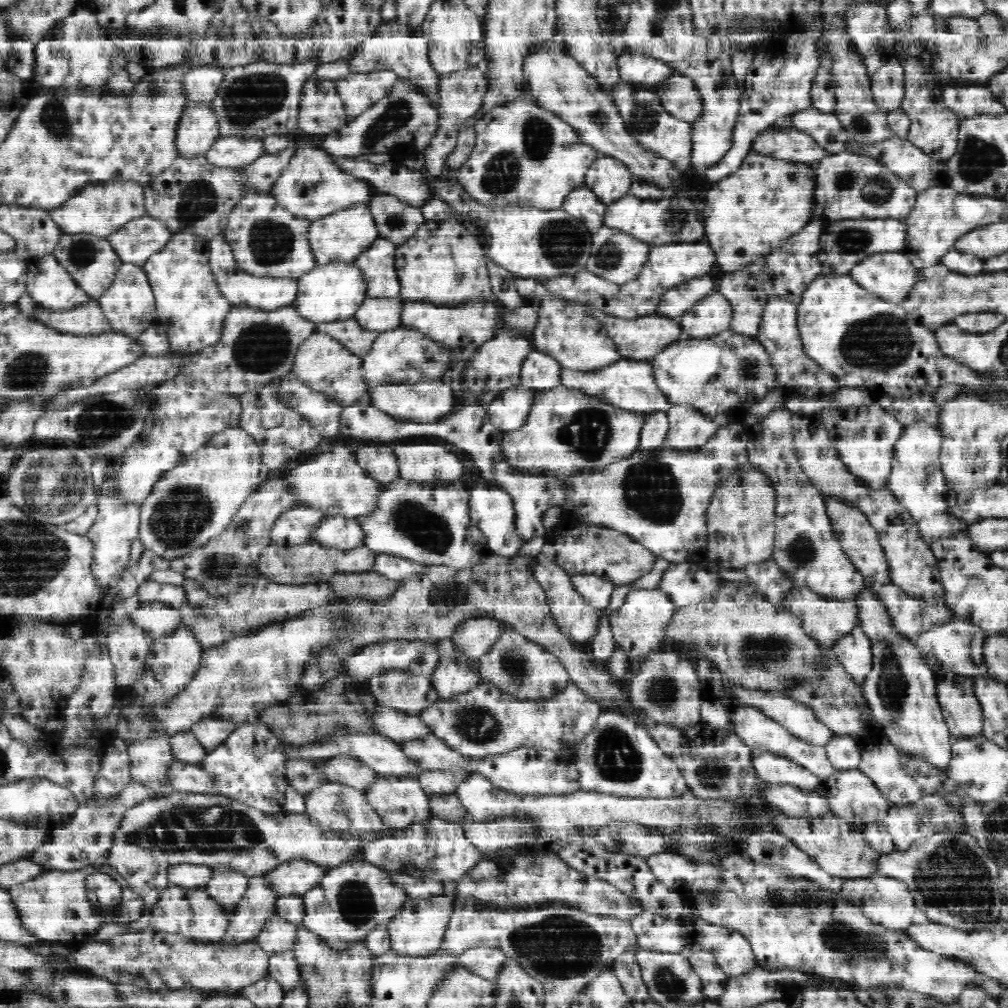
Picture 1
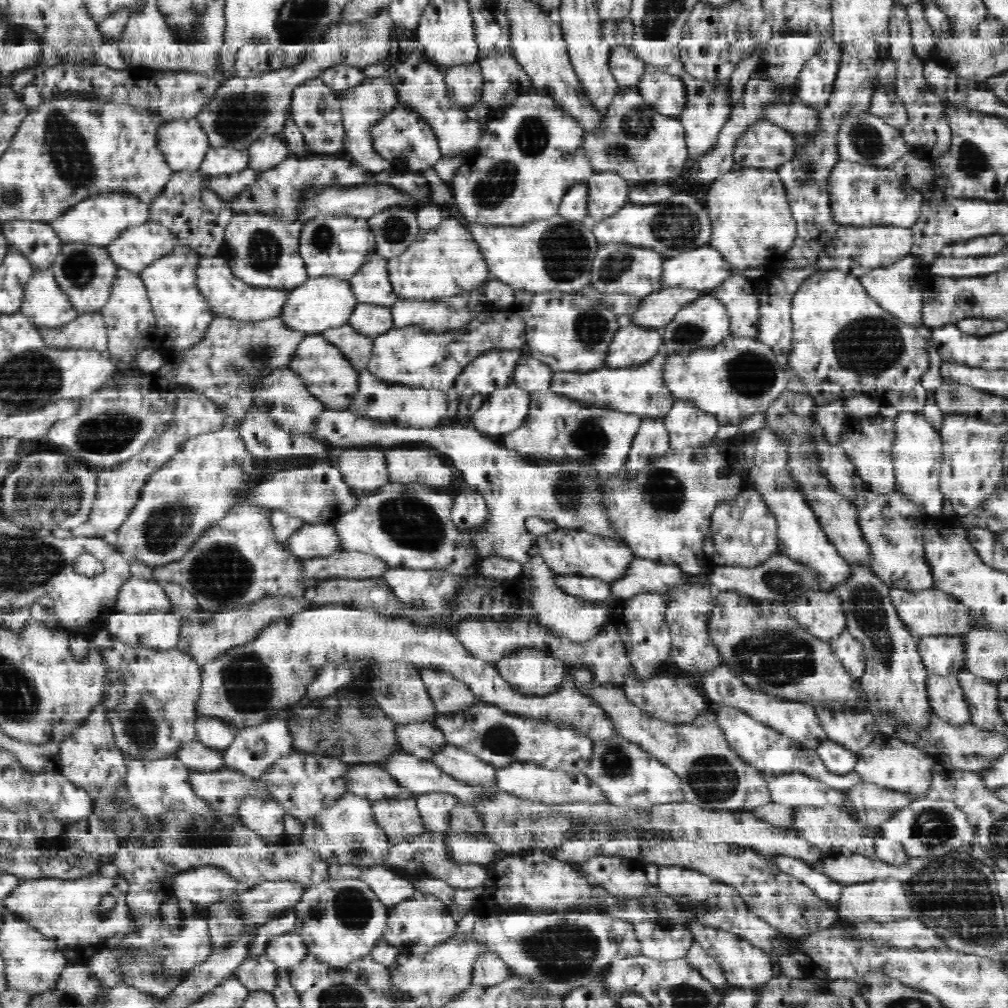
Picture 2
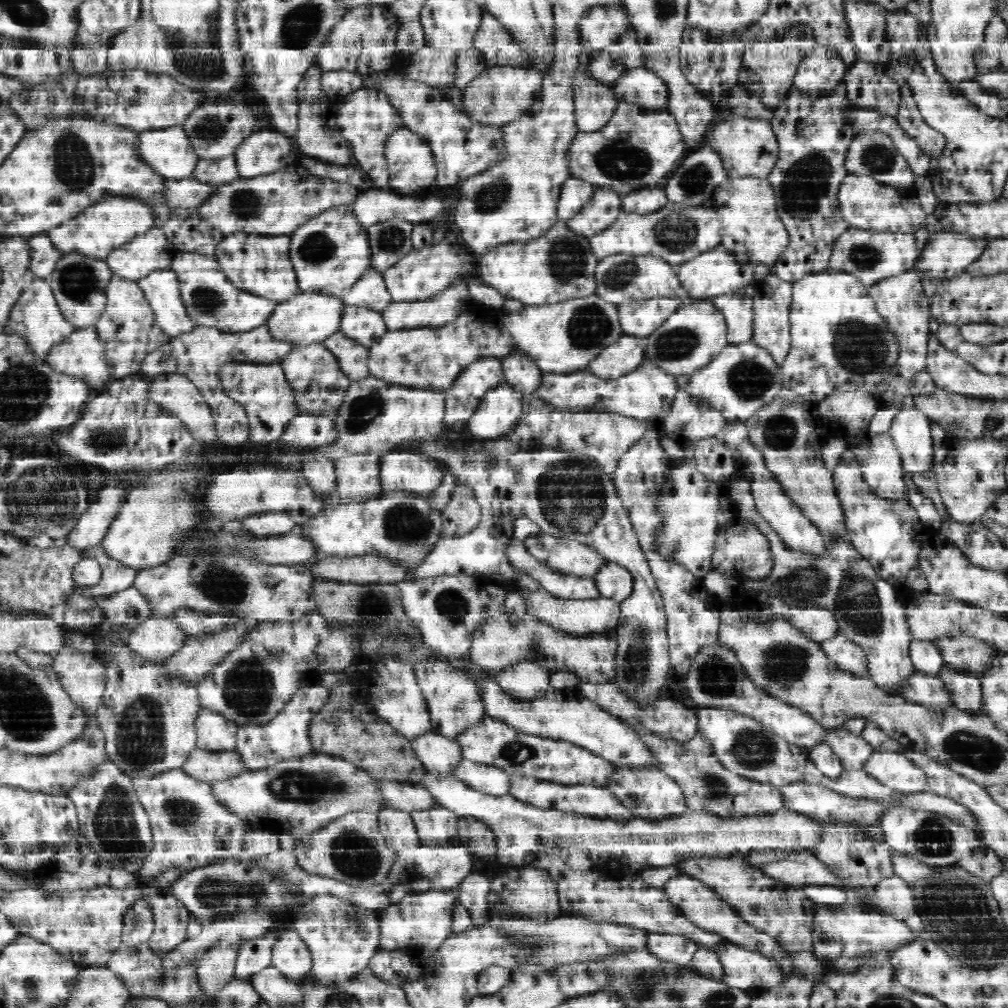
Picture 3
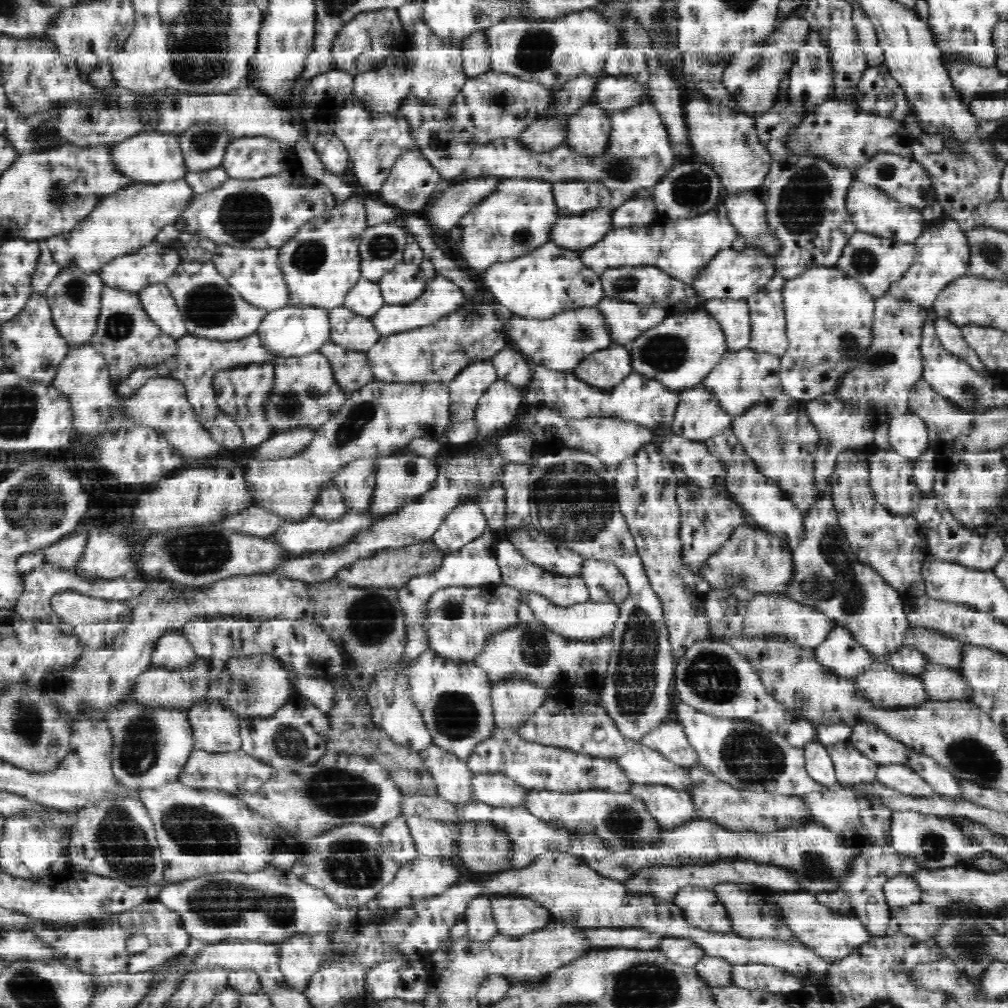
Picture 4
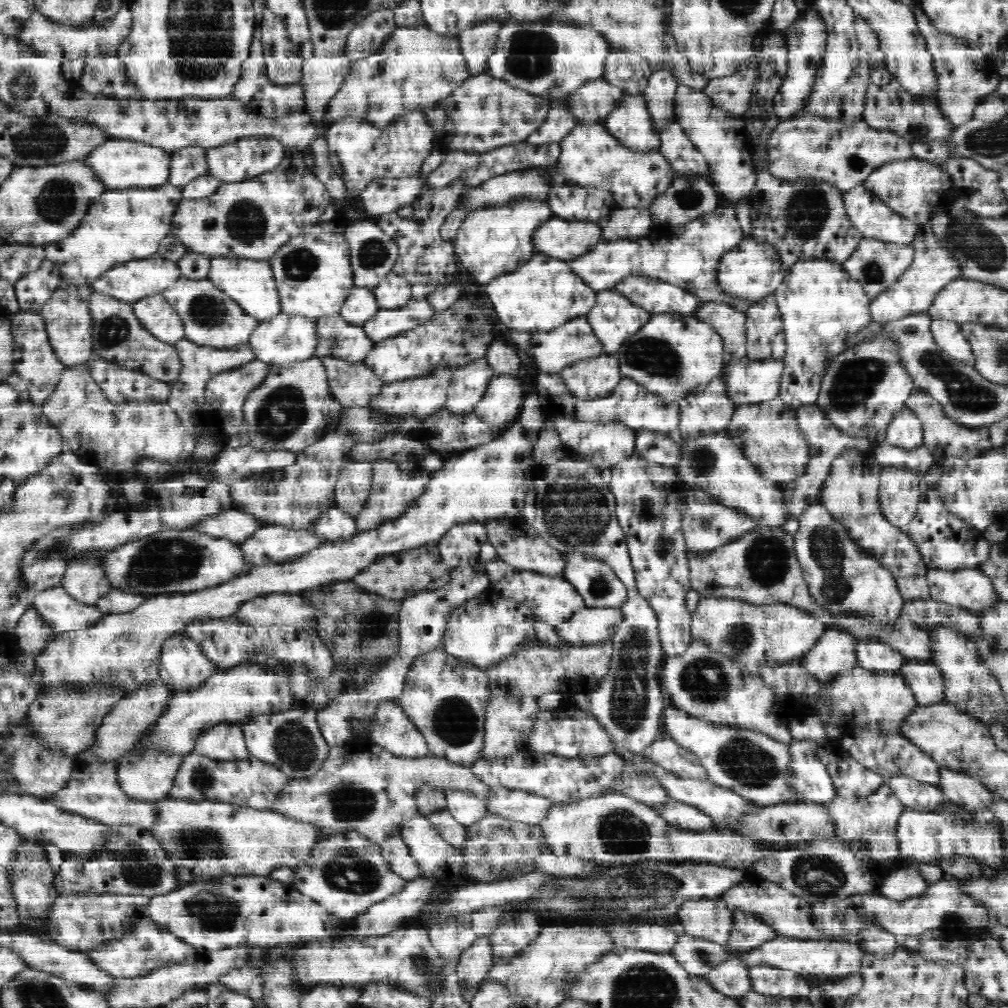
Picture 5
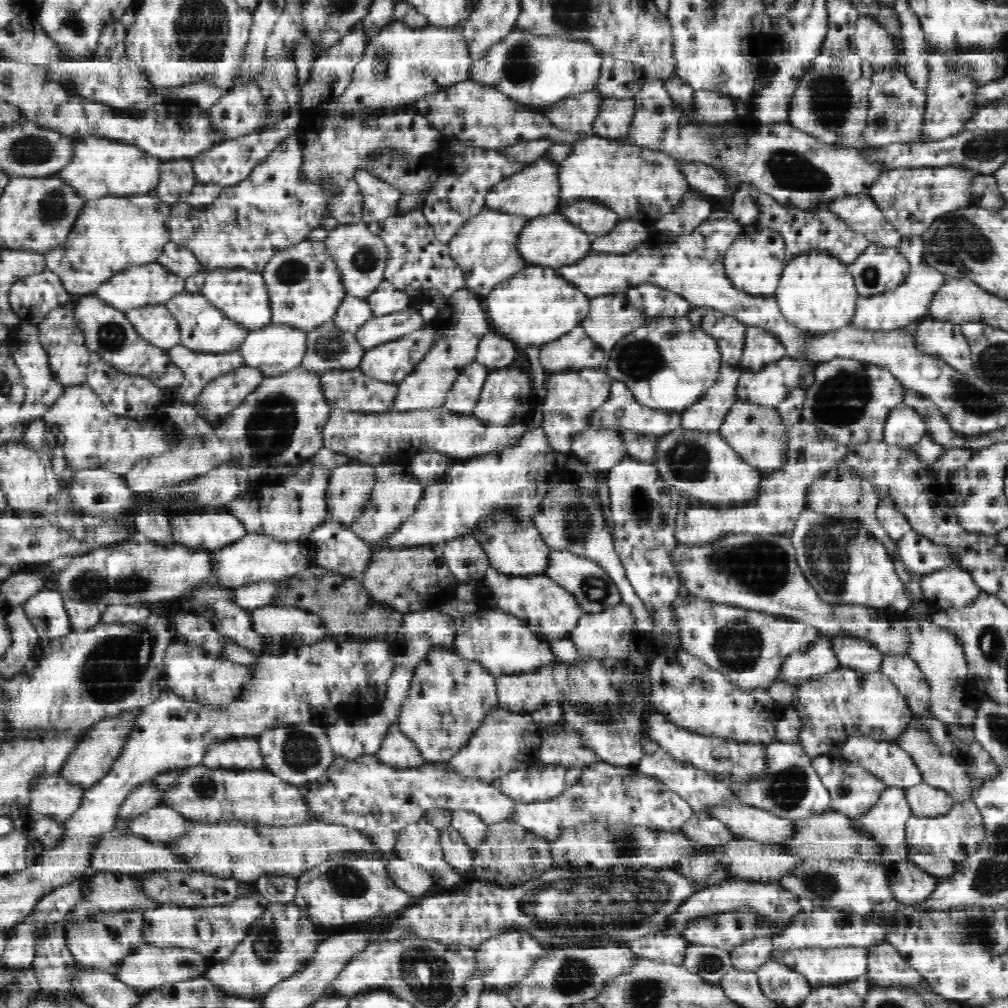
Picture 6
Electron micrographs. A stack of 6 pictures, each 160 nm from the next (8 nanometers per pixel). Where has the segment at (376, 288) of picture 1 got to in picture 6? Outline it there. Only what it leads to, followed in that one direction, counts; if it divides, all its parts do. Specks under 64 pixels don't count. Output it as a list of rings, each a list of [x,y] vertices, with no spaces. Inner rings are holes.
[[[347,294],[332,320],[340,330],[351,331],[355,335],[358,329],[373,317],[374,314],[366,298],[356,298],[355,295]]]

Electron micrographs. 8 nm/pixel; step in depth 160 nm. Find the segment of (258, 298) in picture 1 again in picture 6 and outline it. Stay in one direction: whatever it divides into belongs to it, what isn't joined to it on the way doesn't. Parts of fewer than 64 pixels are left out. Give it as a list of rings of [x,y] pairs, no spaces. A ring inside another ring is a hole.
[[[181,291],[165,303],[168,311],[179,322],[180,342],[190,350],[224,353],[239,350],[250,330],[242,323],[232,322],[200,291]]]

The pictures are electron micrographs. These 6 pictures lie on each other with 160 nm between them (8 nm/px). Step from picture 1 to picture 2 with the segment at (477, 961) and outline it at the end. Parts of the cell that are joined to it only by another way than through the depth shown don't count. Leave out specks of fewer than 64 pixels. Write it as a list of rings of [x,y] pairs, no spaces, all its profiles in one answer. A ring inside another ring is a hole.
[[[493,951],[476,958],[472,968],[472,985],[489,987],[500,984],[512,976],[511,968]]]

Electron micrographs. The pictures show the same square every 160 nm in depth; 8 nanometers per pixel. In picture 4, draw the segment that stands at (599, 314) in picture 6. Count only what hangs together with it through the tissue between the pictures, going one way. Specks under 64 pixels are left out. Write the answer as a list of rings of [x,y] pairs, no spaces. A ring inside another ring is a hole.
[[[606,296],[597,306],[604,316],[607,316],[606,325],[610,327],[613,344],[629,345],[645,330],[651,329],[668,317],[662,307],[641,306]]]

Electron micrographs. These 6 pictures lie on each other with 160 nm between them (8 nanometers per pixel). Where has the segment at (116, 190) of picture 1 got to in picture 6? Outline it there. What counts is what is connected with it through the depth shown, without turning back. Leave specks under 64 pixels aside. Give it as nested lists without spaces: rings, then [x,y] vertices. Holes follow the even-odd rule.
[[[155,189],[146,194],[106,195],[89,200],[79,212],[66,242],[46,252],[47,268],[60,277],[64,288],[71,295],[74,294],[73,297],[94,294],[96,288],[112,278],[112,275],[128,270],[130,266],[144,266],[150,262],[157,262],[164,245],[171,241],[167,225],[171,206],[171,203],[158,197]]]

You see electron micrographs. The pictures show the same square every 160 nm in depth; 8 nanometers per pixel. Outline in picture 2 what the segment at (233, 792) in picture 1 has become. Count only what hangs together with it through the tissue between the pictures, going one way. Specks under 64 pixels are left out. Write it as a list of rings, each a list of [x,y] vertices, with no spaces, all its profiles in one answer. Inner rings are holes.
[[[278,713],[262,724],[238,729],[232,744],[222,752],[221,762],[224,764],[224,768],[232,769],[233,772],[238,770],[243,776],[252,779],[262,776],[270,764],[274,764],[278,758],[288,756],[294,750],[292,733],[289,732],[284,717],[280,717],[280,713]],[[246,798],[240,806],[240,816],[250,829],[258,831],[268,843],[285,841],[284,812],[276,800]]]

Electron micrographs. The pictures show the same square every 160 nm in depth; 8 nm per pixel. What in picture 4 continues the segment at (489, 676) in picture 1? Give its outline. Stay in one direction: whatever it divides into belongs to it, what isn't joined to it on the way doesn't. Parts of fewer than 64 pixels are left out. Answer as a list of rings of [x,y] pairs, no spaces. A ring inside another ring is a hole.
[[[504,680],[492,683],[491,701],[494,710],[494,727],[511,727],[516,733],[518,728],[524,726],[533,711],[547,699],[546,688],[540,688],[529,680]]]

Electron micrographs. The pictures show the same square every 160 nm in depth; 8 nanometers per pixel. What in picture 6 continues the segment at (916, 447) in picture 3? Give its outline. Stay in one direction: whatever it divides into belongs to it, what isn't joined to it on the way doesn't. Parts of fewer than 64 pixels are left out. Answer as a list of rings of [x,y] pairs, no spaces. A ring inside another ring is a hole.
[[[904,404],[891,410],[885,428],[883,441],[890,446],[898,444],[901,447],[912,447],[926,432],[924,420],[916,410]]]

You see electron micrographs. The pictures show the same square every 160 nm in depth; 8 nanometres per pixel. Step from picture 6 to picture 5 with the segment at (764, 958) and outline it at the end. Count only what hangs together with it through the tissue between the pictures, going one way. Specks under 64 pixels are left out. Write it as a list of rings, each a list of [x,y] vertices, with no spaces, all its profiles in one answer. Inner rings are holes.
[[[738,908],[733,911],[733,926],[726,947],[746,951],[779,936],[777,932],[759,918],[754,911]]]

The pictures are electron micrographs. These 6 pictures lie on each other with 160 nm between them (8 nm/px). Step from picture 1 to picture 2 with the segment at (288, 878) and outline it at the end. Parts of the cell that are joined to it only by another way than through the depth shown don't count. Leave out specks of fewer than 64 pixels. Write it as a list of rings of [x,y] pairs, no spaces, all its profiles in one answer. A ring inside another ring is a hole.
[[[266,880],[249,888],[244,888],[240,894],[240,911],[246,923],[266,924],[274,920],[283,911],[300,902],[306,886],[291,880]]]

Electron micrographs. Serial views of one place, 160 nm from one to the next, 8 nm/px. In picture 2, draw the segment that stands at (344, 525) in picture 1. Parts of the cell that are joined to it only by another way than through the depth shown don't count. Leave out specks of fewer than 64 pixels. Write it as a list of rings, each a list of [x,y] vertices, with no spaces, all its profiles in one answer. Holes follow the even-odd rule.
[[[328,523],[305,525],[286,544],[282,545],[297,560],[313,558],[313,556],[329,556],[343,550],[339,530]]]

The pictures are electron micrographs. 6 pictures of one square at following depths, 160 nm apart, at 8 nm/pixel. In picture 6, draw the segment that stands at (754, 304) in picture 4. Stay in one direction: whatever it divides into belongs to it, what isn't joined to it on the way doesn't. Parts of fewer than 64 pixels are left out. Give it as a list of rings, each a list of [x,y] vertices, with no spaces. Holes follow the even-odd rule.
[[[746,326],[743,355],[737,367],[742,371],[756,371],[786,356],[786,345],[774,331],[762,326]]]

